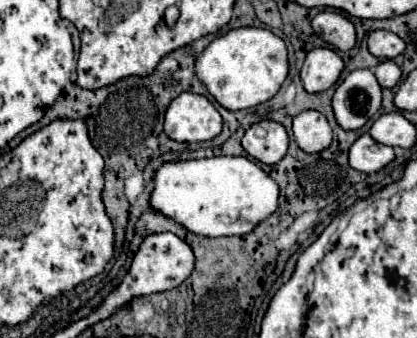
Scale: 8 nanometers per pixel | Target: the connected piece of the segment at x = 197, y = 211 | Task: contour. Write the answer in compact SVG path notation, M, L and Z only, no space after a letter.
M211 157L211 159L189 159L189 161L169 161L163 163L153 177L155 189L149 197L149 205L153 211L177 221L189 233L205 235L205 237L221 237L221 235L245 235L265 217L269 217L277 207L279 187L277 183L247 157Z

